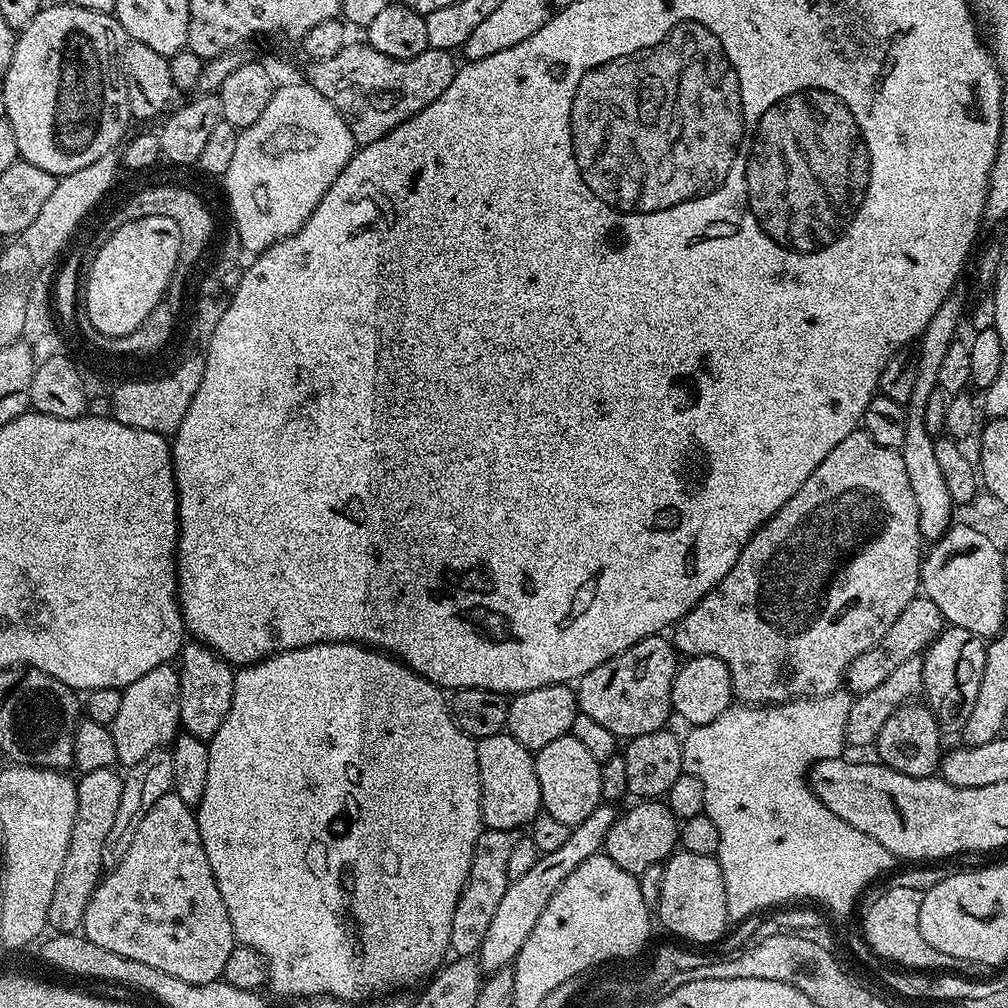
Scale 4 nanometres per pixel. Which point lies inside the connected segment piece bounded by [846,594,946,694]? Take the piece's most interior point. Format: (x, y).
(921, 623)

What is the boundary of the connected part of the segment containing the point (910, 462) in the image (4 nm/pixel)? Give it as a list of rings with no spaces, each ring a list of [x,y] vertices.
[[[954,290],[938,306],[934,318],[930,318],[930,326],[919,336],[918,355],[916,357],[916,377],[914,391],[907,402],[908,421],[906,422],[906,442],[898,449],[902,462],[906,462],[906,475],[910,478],[910,490],[914,490],[914,502],[918,502],[918,526],[921,537],[925,541],[935,542],[948,531],[953,523],[954,505],[950,498],[950,489],[946,487],[946,478],[938,466],[938,458],[934,454],[936,440],[926,430],[926,402],[930,402],[930,394],[938,387],[938,369],[946,359],[946,350],[950,350],[952,341],[957,339],[960,323],[964,320],[964,296],[960,290]]]

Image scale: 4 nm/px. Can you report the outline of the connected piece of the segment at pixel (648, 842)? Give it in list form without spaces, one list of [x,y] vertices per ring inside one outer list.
[[[644,798],[633,808],[621,811],[616,817],[614,826],[604,839],[603,855],[608,856],[622,870],[633,874],[645,872],[650,866],[664,864],[668,857],[678,848],[678,821],[667,803],[660,798]]]

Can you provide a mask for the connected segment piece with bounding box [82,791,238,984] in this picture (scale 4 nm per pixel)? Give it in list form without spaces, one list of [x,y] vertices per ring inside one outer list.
[[[176,792],[166,793],[162,798],[158,798],[158,802],[154,802],[154,806],[150,806],[146,810],[142,822],[138,822],[134,842],[130,842],[130,850],[126,850],[126,858],[122,858],[118,867],[103,873],[100,883],[97,884],[94,894],[86,906],[82,934],[90,942],[94,942],[94,946],[103,946],[105,950],[111,950],[113,954],[122,954],[122,958],[135,958],[137,962],[143,962],[146,966],[154,966],[154,970],[162,970],[165,974],[174,974],[174,978],[182,978],[182,982],[205,984],[223,977],[226,962],[230,959],[230,954],[237,948],[238,941],[230,926],[230,914],[226,910],[226,902],[222,902],[222,894],[218,894],[216,879],[210,870],[210,858],[206,858],[206,850],[202,846],[202,834],[198,830],[193,805],[182,802],[182,798],[178,798]]]

